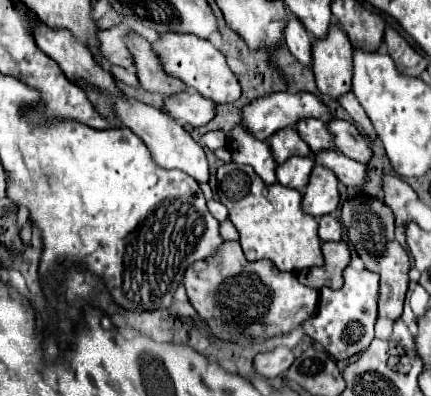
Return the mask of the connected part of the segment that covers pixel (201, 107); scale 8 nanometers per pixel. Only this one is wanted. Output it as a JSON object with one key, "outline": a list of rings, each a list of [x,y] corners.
{"outline":[[[183,91],[183,93],[167,97],[165,99],[165,109],[175,121],[179,121],[181,125],[191,125],[191,127],[207,125],[217,113],[215,103],[201,97],[195,91],[193,93]]]}

